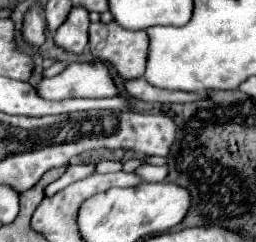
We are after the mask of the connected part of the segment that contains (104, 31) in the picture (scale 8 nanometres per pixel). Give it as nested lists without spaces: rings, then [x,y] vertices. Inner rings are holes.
[[[97,22],[89,26],[89,50],[95,60],[113,66],[121,78],[141,78],[147,56],[147,34],[143,30],[125,30],[115,22]]]

